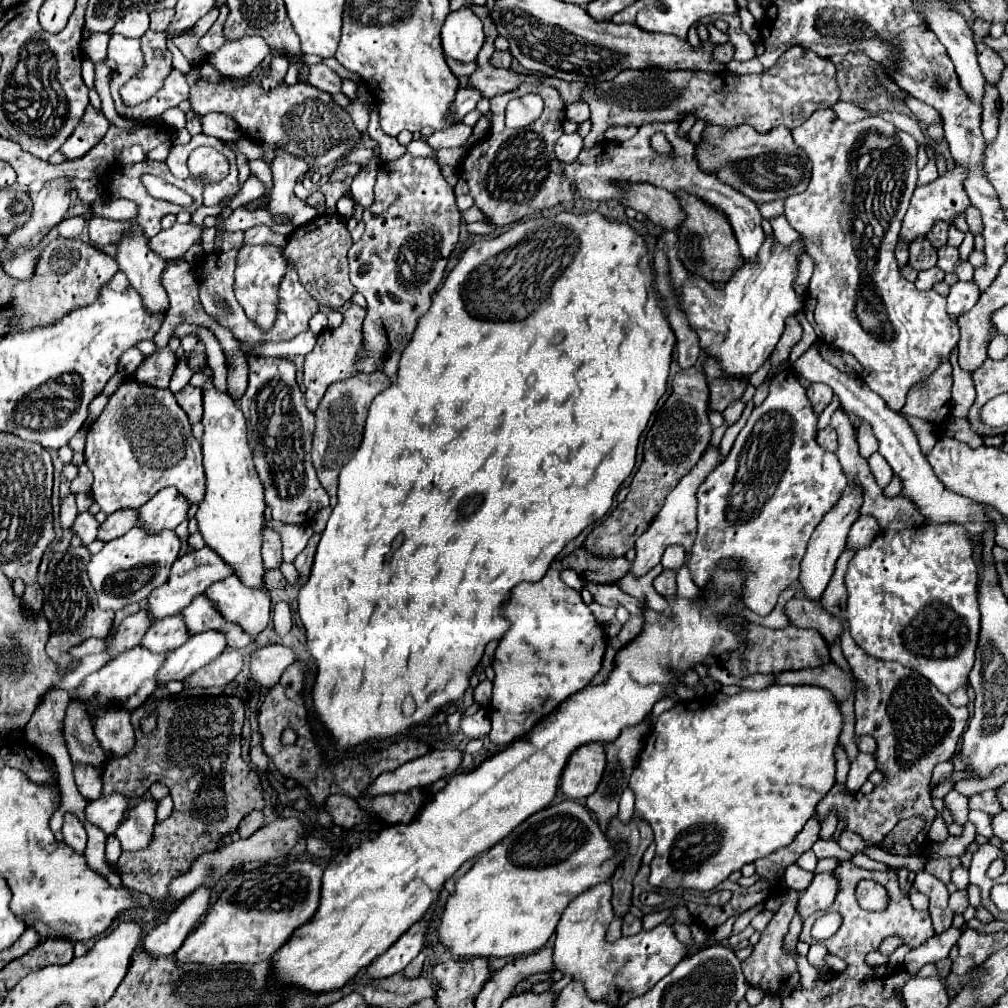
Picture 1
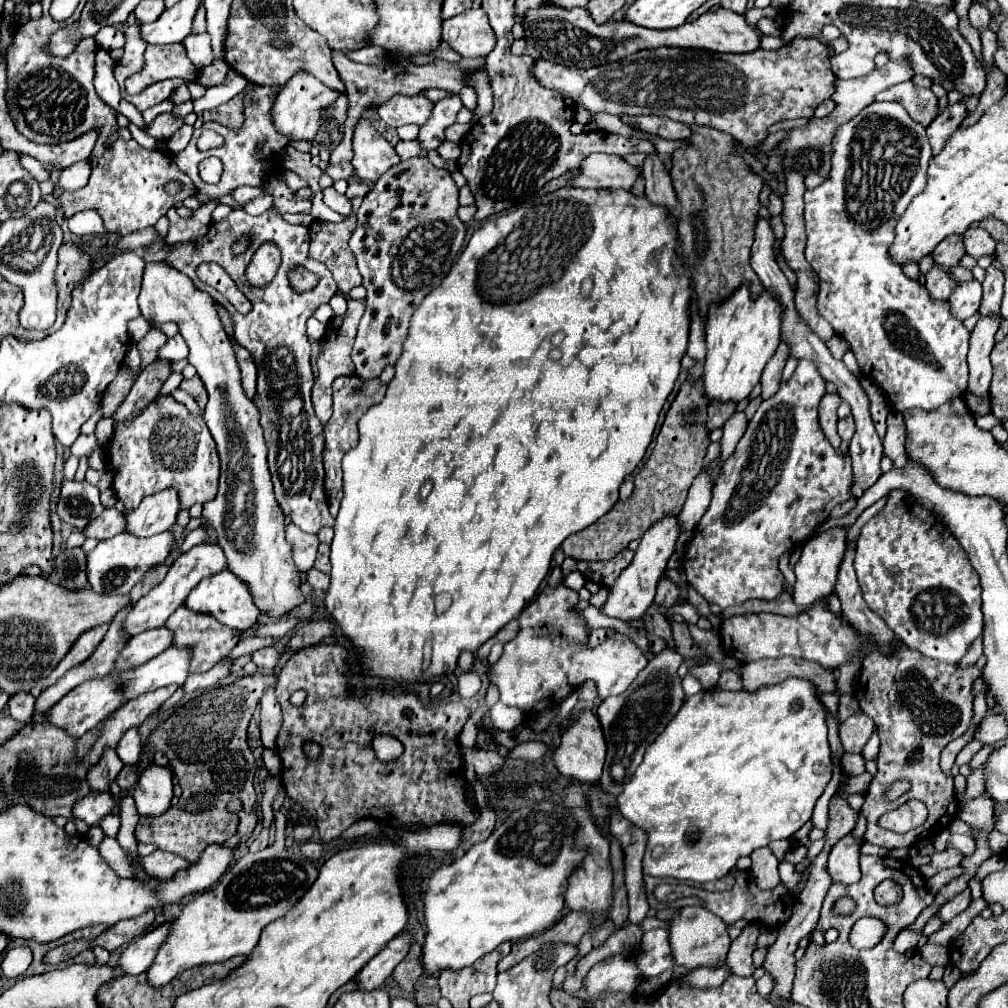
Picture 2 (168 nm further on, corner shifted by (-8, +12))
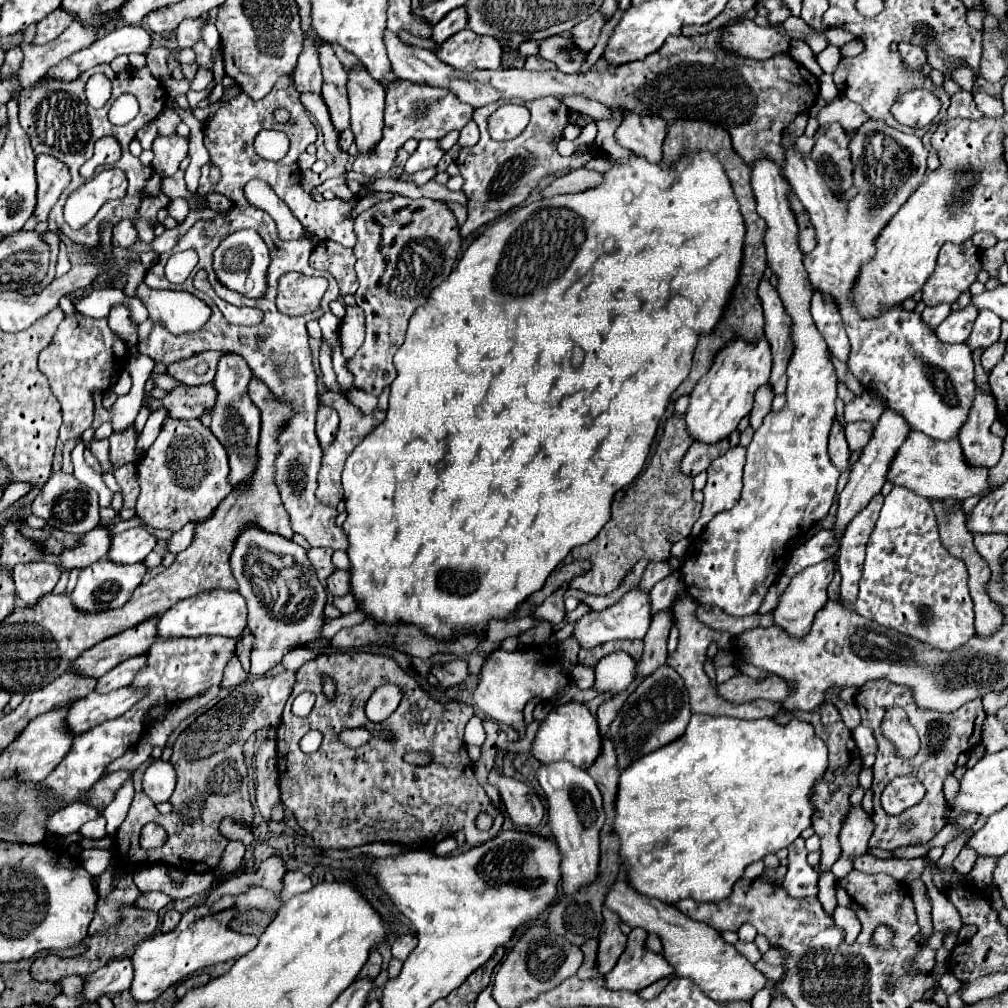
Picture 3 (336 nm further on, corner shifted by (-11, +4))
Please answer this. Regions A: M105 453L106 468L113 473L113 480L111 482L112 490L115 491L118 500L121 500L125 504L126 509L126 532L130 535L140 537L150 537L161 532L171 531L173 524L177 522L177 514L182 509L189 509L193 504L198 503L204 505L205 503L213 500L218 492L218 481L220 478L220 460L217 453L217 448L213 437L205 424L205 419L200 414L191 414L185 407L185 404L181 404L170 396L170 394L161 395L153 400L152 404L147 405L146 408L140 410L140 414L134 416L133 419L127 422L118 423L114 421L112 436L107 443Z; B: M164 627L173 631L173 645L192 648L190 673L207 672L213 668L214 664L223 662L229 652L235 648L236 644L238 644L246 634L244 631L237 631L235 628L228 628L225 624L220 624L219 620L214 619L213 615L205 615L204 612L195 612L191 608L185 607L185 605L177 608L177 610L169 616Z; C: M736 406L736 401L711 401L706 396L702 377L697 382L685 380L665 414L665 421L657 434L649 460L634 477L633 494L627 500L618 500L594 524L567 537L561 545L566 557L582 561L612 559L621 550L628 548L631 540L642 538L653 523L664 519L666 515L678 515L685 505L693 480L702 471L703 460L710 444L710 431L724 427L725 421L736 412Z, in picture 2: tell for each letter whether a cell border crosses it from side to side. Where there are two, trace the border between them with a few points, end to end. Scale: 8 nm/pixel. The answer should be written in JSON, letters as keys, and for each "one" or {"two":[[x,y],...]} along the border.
{"A":{"two":[[182,508],[177,491],[171,486],[147,495],[137,507],[126,512]]},"B":"one","C":{"two":[[711,401],[705,413],[705,427],[709,431]]}}

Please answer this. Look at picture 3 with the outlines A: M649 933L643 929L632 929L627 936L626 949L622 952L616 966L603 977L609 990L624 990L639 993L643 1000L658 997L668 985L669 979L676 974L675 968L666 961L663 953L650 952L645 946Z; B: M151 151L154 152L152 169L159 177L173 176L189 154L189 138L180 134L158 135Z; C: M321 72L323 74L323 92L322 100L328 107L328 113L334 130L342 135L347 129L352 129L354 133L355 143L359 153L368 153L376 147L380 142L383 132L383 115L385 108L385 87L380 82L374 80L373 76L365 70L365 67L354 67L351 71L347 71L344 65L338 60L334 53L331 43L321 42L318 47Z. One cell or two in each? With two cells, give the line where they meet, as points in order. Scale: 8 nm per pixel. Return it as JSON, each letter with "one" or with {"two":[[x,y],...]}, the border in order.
{"A":{"two":[[668,979],[666,977],[658,979],[638,992]]},"B":"one","C":{"two":[[348,71],[345,87],[348,100],[349,128]]}}

